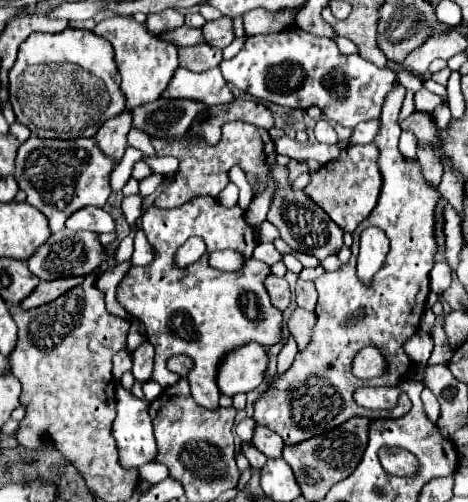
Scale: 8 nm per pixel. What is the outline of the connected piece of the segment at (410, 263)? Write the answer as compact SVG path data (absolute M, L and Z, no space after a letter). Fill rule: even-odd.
M404 86L394 88L386 98L380 116L380 130L374 144L380 150L378 166L382 172L382 190L376 208L356 228L352 256L348 264L342 264L336 272L322 274L314 280L320 306L316 308L318 322L314 326L312 344L304 352L296 354L292 368L268 388L254 404L254 418L260 426L266 426L282 436L284 444L300 444L326 430L332 430L352 416L366 418L398 418L408 414L412 402L408 394L398 396L394 410L368 410L354 402L354 392L360 386L396 386L400 378L412 370L412 360L402 350L402 344L418 332L424 312L426 296L430 292L428 272L434 266L436 236L434 236L434 208L440 200L438 188L430 186L418 162L408 162L398 150L400 124L398 114L402 106ZM368 226L382 228L390 240L390 252L384 268L376 274L372 286L364 286L356 276L356 256L360 232ZM364 346L376 346L388 360L388 372L380 378L360 380L352 374L352 360Z

